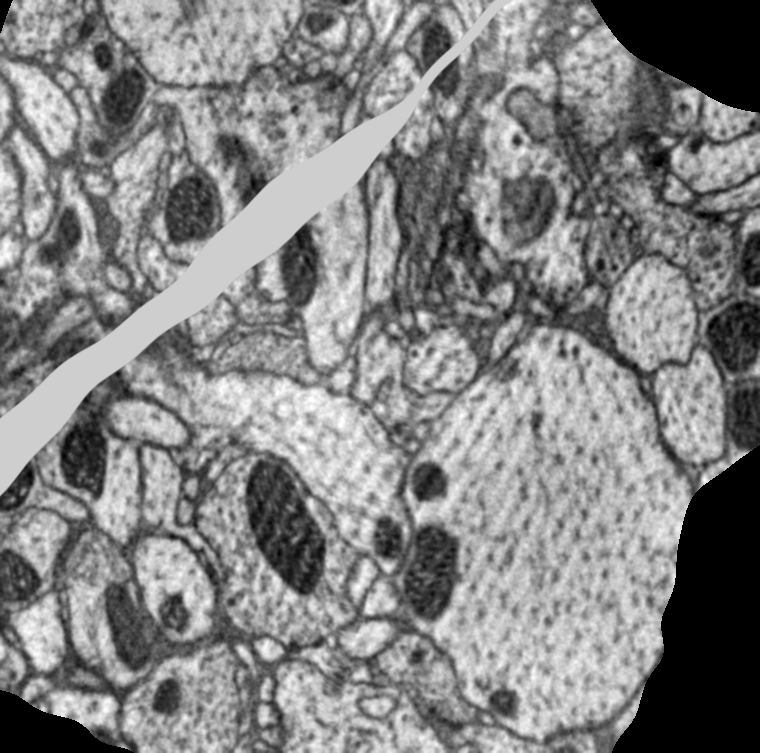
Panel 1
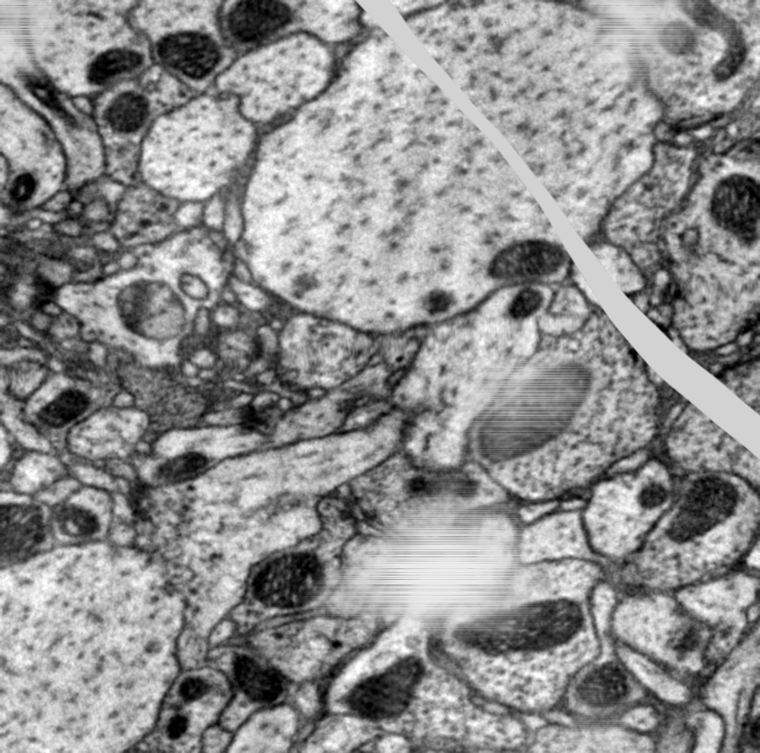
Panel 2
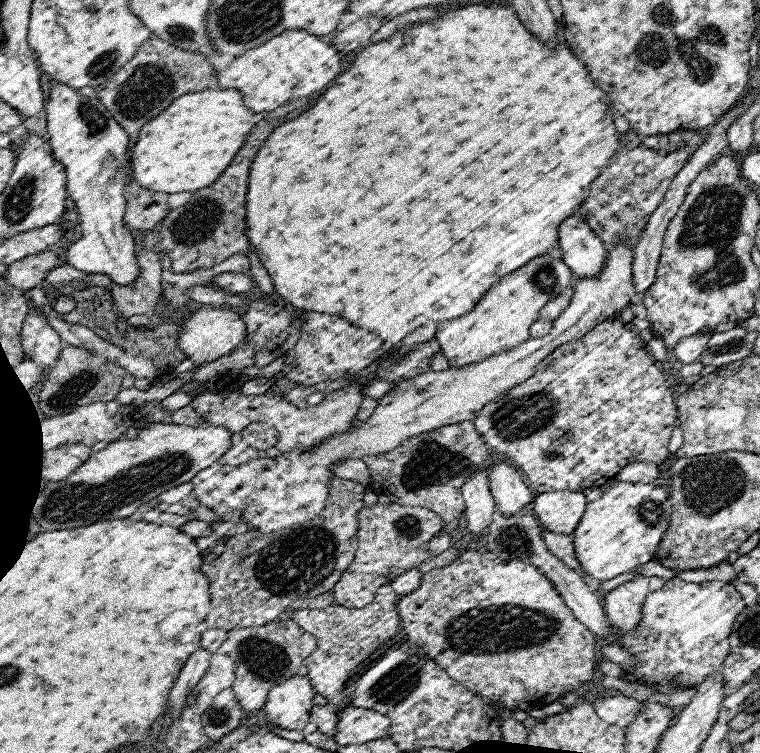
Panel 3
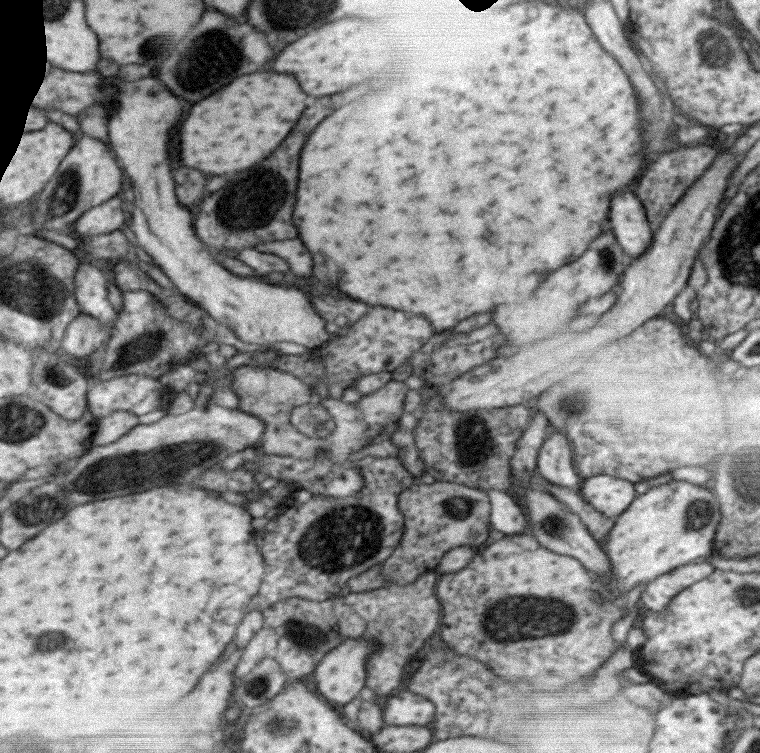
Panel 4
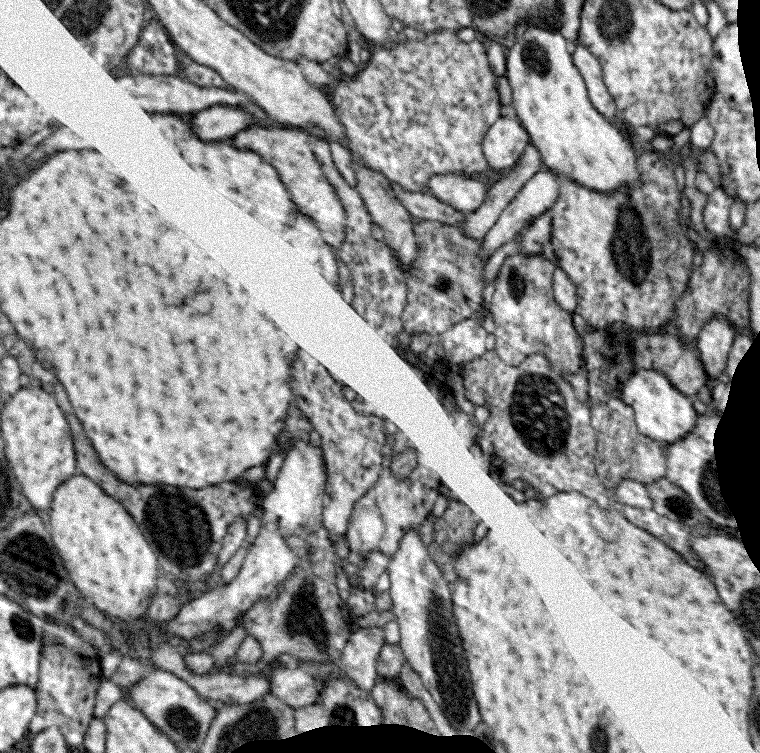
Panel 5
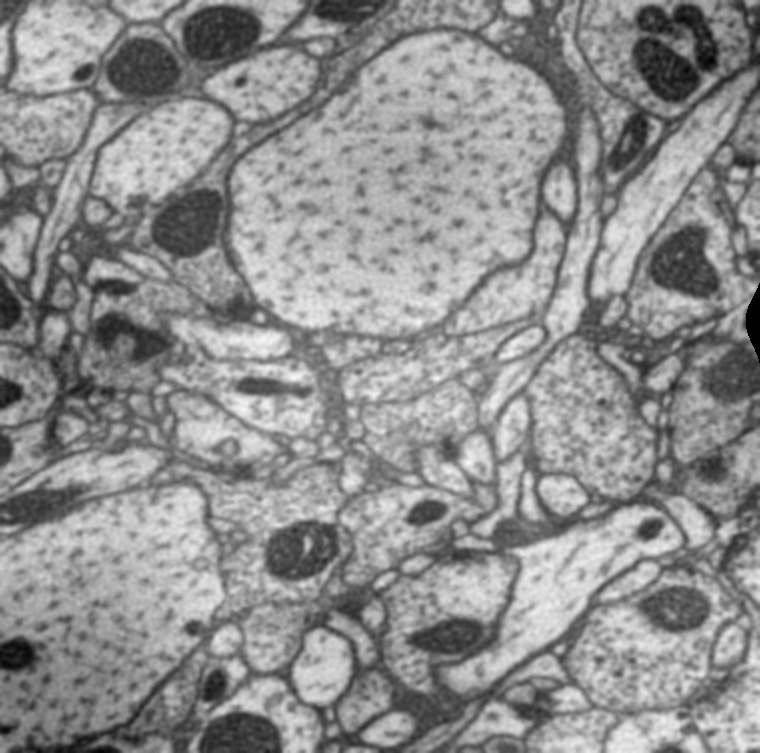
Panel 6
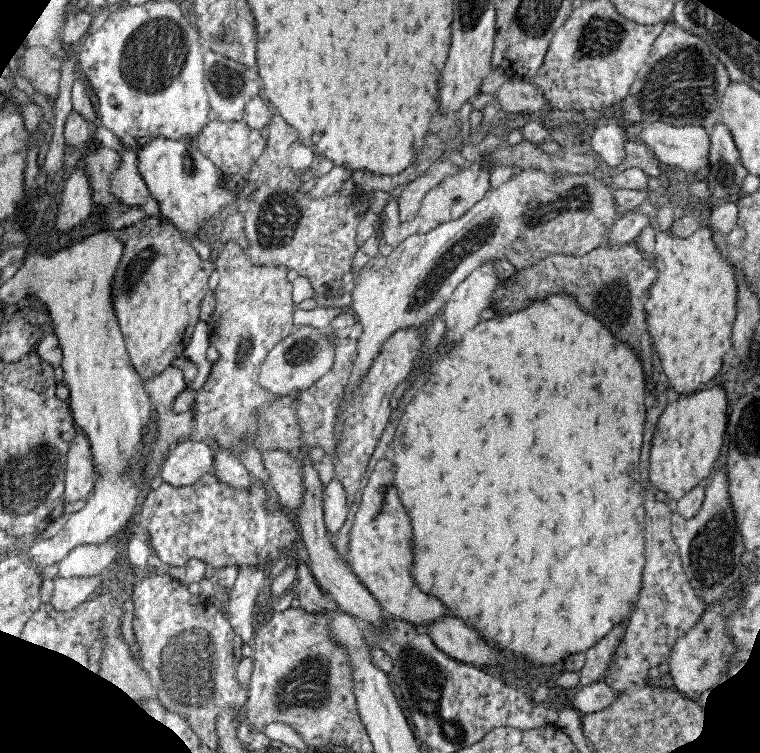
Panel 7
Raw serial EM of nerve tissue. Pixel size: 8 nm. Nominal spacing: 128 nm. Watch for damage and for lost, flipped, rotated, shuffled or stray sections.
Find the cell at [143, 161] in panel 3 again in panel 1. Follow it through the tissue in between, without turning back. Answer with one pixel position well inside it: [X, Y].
[648, 308]

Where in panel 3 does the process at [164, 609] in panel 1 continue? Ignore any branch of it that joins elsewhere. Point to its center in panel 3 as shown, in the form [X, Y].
[618, 532]

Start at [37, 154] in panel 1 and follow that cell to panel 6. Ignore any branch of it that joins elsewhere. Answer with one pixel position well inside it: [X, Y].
[395, 728]

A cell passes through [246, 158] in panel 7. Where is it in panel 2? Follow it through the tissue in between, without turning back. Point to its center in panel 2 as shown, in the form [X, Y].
[256, 688]

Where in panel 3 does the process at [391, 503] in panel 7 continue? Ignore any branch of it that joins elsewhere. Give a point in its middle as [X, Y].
[502, 319]

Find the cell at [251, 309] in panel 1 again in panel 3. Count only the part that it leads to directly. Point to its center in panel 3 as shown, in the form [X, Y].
[304, 560]

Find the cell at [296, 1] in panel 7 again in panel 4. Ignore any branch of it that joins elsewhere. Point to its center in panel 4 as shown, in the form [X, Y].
[115, 612]

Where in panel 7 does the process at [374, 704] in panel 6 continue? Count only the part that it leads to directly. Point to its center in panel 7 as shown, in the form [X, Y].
[102, 162]

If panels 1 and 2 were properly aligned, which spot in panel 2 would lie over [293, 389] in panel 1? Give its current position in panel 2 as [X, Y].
[404, 460]

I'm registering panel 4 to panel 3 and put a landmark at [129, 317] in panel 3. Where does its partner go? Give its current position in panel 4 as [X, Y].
[183, 294]

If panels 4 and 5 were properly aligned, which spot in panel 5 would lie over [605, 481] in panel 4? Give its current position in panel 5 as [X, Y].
[497, 146]

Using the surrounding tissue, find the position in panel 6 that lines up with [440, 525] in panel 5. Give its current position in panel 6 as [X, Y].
[204, 481]

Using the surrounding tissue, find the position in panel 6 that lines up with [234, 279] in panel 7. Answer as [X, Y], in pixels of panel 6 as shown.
[381, 552]

